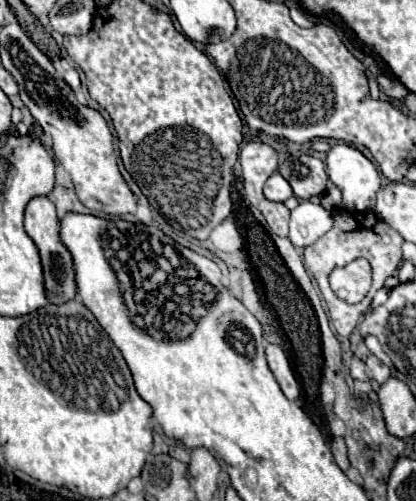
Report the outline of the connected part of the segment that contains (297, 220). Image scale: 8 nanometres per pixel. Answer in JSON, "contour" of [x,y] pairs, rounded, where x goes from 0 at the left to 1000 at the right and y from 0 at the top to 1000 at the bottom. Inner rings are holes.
{"contour":[[[724,401],[700,421],[695,441],[695,477],[709,493],[738,493],[757,485],[800,453],[800,425],[776,417],[767,405]]]}

